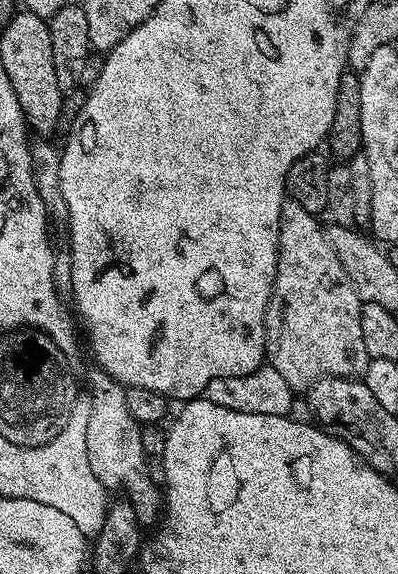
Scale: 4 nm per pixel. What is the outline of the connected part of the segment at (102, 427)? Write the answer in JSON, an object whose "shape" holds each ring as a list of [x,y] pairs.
{"shape":[[[93,367],[88,380],[96,384],[90,389],[92,405],[90,422],[86,426],[86,450],[90,458],[90,470],[102,482],[105,489],[121,488],[123,495],[134,506],[134,514],[141,525],[148,526],[152,519],[162,512],[162,492],[154,481],[148,477],[149,465],[142,446],[141,425],[126,408],[125,385],[117,384],[101,368]]]}

